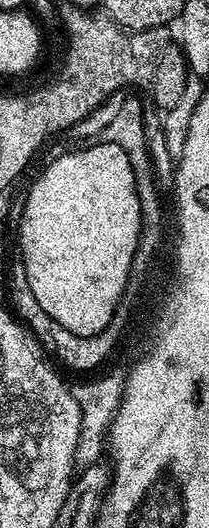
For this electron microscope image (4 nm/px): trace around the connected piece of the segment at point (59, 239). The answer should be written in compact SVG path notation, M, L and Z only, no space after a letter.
M100 140L96 146L87 146L84 150L71 150L60 158L55 158L47 167L38 171L37 177L30 183L27 191L27 199L23 206L23 214L20 216L17 236L19 236L19 250L23 253L21 268L25 276L29 276L29 288L33 288L33 296L41 308L57 325L67 328L69 332L77 336L85 336L91 330L99 330L99 325L107 322L109 307L117 308L119 297L126 286L127 277L130 274L130 266L133 264L134 253L138 250L139 230L142 228L141 204L138 203L138 192L135 187L133 168L129 164L129 156L115 142Z

